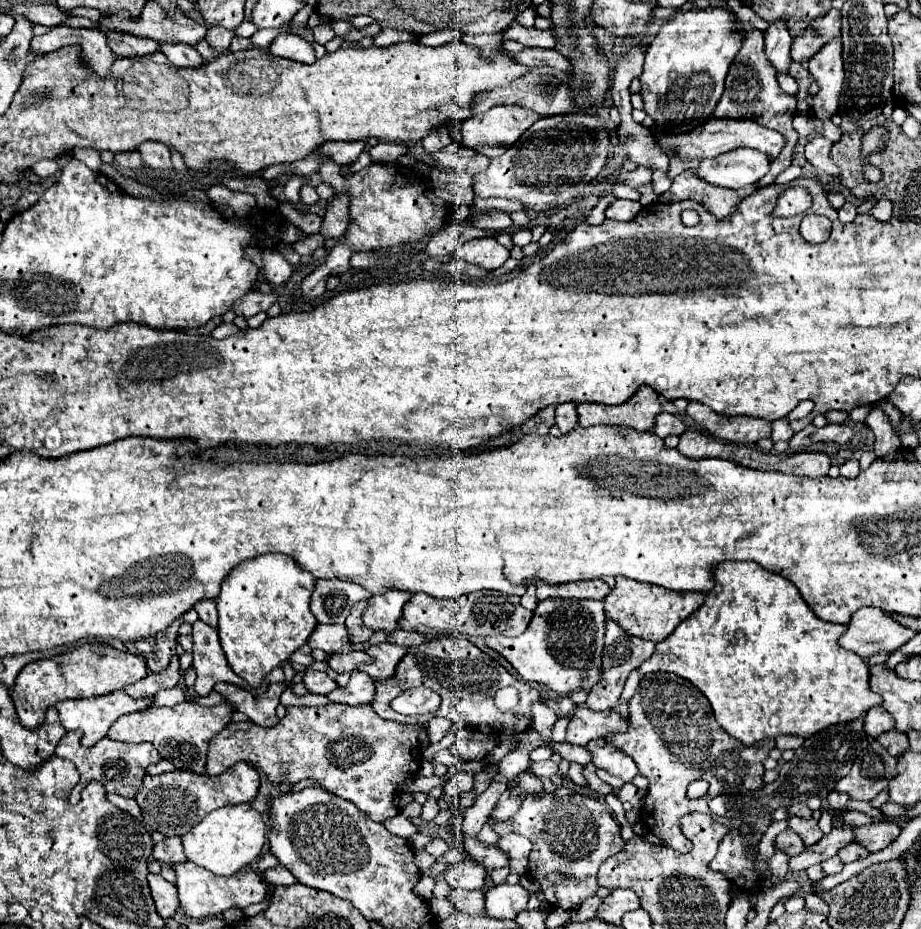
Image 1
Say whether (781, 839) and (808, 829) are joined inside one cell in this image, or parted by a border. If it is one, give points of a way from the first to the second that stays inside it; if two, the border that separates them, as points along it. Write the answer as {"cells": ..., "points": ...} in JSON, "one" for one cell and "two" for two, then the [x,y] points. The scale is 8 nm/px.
{"cells":"two","points":[[789,827],[792,830],[795,830],[796,834],[800,835],[800,838],[802,838],[804,844],[807,847]]}

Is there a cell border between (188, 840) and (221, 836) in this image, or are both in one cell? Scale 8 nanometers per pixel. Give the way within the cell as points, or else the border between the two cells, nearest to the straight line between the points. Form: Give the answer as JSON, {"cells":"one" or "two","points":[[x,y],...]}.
{"cells":"one","points":[[206,842]]}

